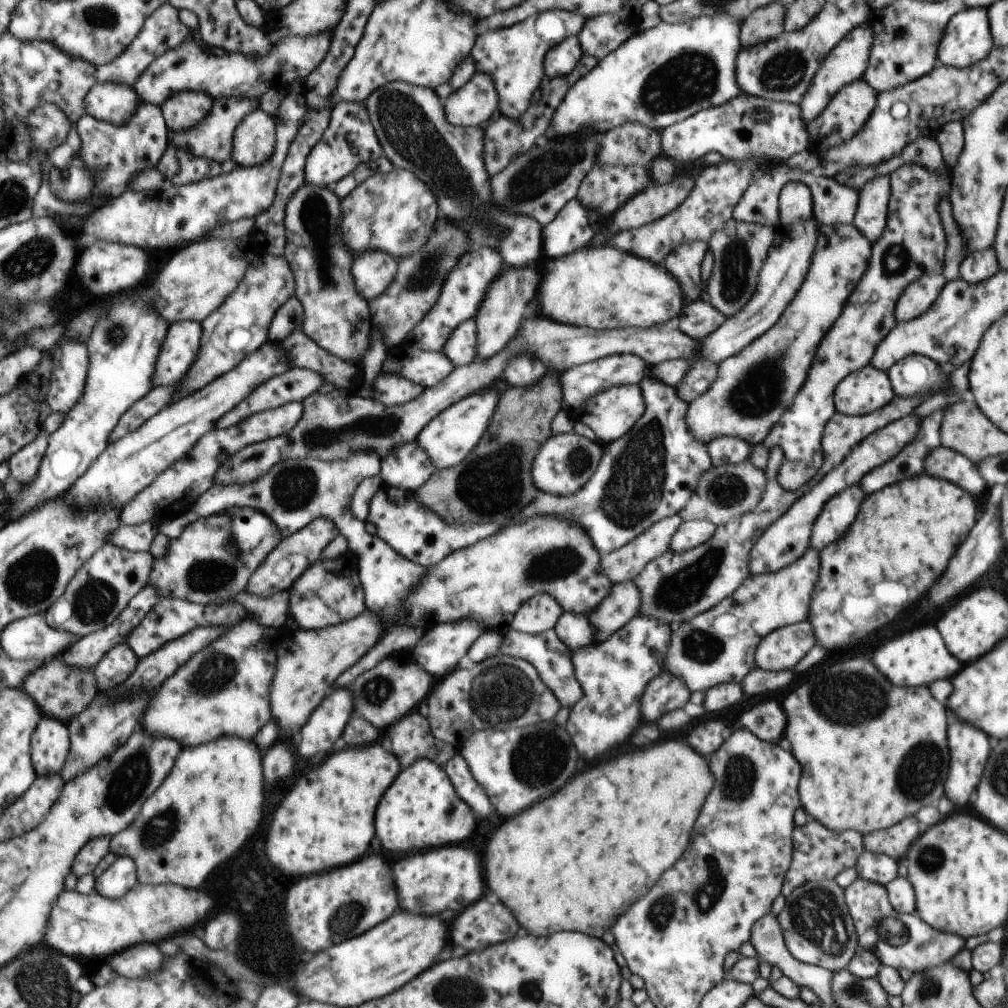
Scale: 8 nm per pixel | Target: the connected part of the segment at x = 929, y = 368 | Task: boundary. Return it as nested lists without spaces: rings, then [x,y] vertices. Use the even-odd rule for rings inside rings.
[[[918,354],[896,362],[887,376],[894,395],[899,398],[926,397],[952,389],[951,374],[930,358]]]

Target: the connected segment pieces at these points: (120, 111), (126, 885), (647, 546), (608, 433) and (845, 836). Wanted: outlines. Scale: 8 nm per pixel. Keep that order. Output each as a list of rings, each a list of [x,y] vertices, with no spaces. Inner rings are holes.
[[[98,83],[85,98],[86,114],[119,125],[132,120],[140,106],[140,96],[121,83]]]
[[[118,855],[116,861],[95,880],[95,893],[120,899],[138,883],[136,862],[131,857]]]
[[[673,515],[650,526],[634,541],[600,556],[603,574],[614,584],[634,581],[641,571],[671,548],[671,543],[683,521]]]
[[[621,385],[608,388],[593,398],[587,399],[584,407],[570,409],[567,414],[574,423],[580,421],[585,423],[594,432],[598,442],[605,445],[621,438],[627,431],[630,431],[642,417],[644,410],[645,403],[643,402],[640,386]]]
[[[808,820],[806,824],[794,828],[791,835],[793,854],[790,867],[783,881],[781,894],[786,898],[799,887],[809,883],[833,881],[836,874],[845,868],[854,867],[864,850],[863,835],[849,829],[840,833],[825,828],[820,822]]]

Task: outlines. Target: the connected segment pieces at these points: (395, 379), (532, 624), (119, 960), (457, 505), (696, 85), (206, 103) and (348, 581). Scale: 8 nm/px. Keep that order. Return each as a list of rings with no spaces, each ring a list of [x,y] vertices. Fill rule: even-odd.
[[[384,375],[376,378],[371,387],[373,399],[382,402],[384,406],[401,406],[419,398],[425,388],[408,382],[406,378],[397,375]]]
[[[541,593],[522,604],[514,616],[511,629],[528,635],[538,635],[556,627],[562,608],[551,595]]]
[[[138,944],[129,948],[130,950],[122,950],[122,954],[116,954],[110,960],[110,966],[118,974],[130,978],[142,978],[160,968],[162,954],[156,944]]]
[[[547,368],[541,381],[537,381],[534,385],[529,385],[525,389],[510,386],[508,390],[503,390],[494,417],[491,418],[486,433],[474,451],[461,464],[453,468],[437,469],[425,484],[414,492],[415,500],[448,523],[494,522],[500,526],[506,526],[508,522],[506,518],[518,514],[530,500],[534,500],[536,492],[539,491],[534,485],[531,467],[535,455],[553,436],[551,423],[556,414],[564,410],[560,378],[561,374],[558,371]]]
[[[725,11],[713,16],[700,16],[688,23],[660,23],[650,30],[637,32],[617,50],[600,59],[589,74],[570,88],[552,118],[554,130],[562,136],[596,127],[604,134],[612,127],[632,122],[662,130],[709,107],[724,105],[741,94],[736,81],[740,34],[741,24]]]
[[[182,91],[170,97],[160,108],[170,131],[186,131],[209,114],[213,102],[214,98],[203,91]]]
[[[322,561],[310,566],[289,590],[289,613],[299,629],[312,631],[332,627],[359,616],[364,610],[365,595],[356,574],[348,574],[342,561]]]

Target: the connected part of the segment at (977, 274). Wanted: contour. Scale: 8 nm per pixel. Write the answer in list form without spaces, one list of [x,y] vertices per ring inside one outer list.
[[[992,246],[987,250],[975,251],[965,256],[960,264],[960,279],[972,284],[990,278],[996,270],[998,270],[998,260]]]

